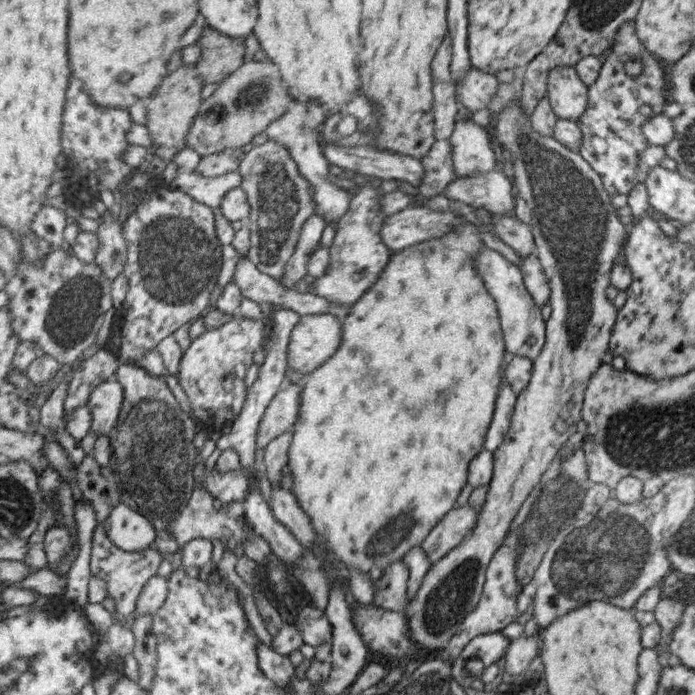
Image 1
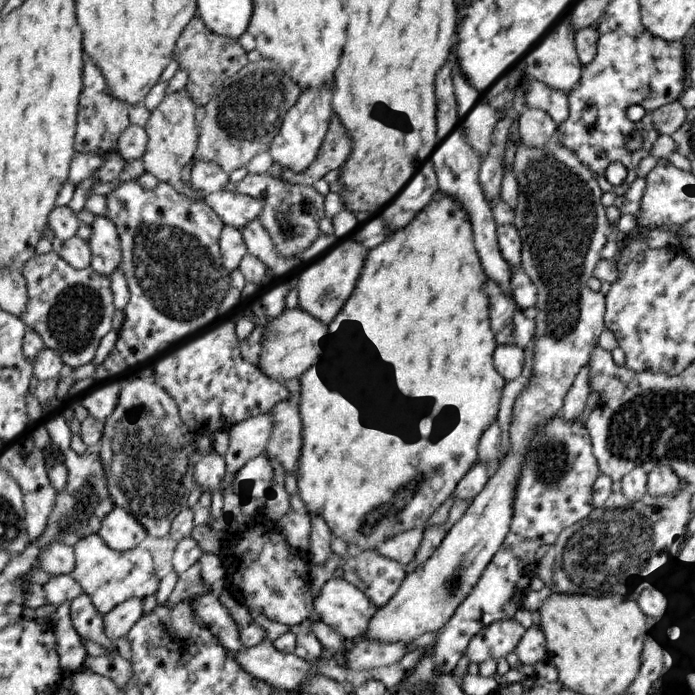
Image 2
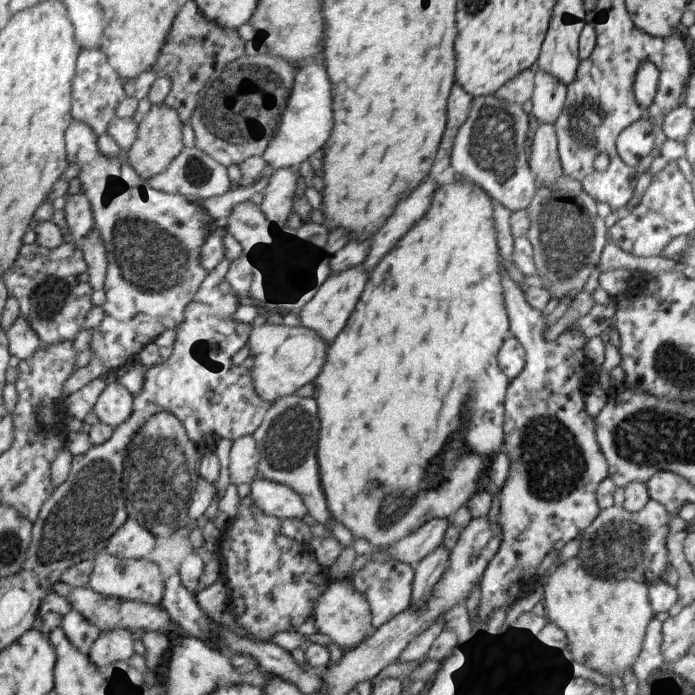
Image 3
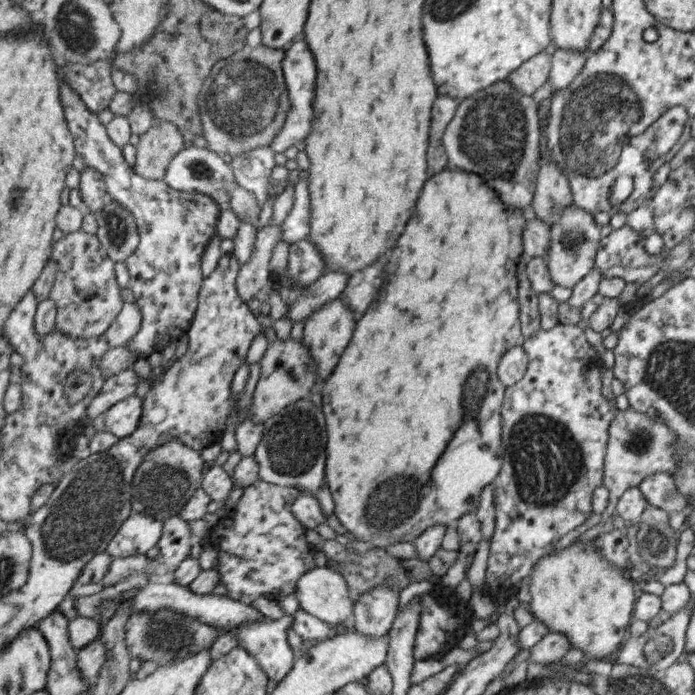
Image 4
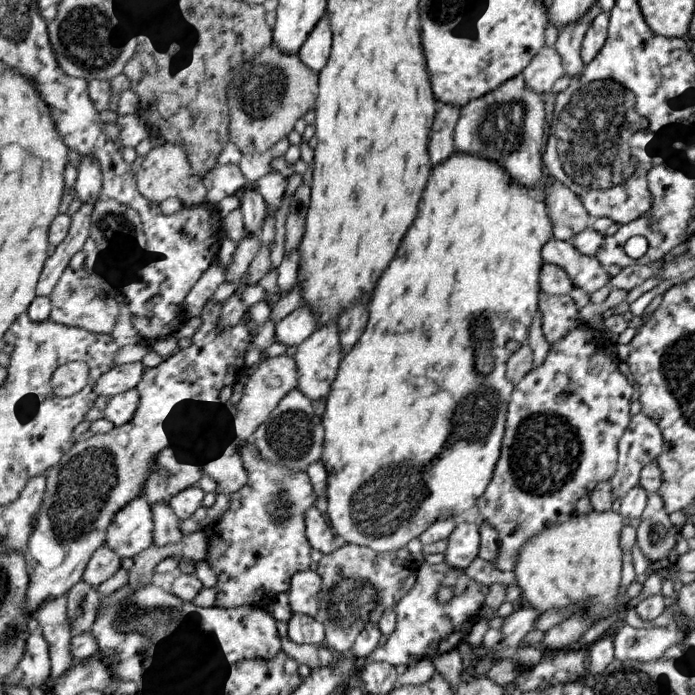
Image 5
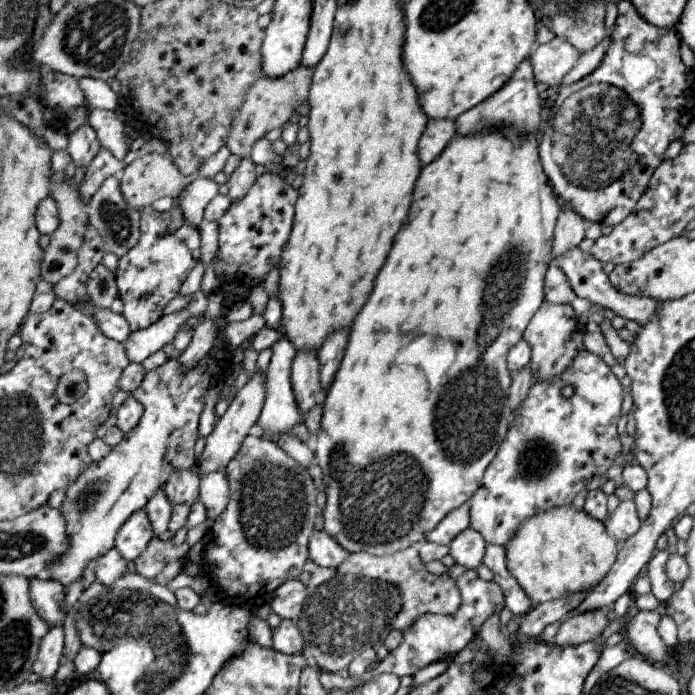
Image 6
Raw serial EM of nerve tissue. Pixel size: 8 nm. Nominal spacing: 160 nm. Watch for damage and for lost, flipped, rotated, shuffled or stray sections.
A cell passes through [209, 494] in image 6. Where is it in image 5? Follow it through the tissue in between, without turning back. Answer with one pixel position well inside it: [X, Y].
[230, 472]

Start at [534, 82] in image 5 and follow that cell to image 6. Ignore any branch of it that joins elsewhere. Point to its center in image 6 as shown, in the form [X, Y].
[553, 61]

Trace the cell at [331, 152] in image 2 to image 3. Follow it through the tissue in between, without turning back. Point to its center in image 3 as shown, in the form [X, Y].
[279, 204]

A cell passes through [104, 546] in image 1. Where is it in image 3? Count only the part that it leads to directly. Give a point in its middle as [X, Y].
[140, 580]

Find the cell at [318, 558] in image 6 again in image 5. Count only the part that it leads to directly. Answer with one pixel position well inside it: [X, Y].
[321, 534]

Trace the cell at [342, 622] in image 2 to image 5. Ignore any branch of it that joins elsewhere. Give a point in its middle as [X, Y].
[306, 596]

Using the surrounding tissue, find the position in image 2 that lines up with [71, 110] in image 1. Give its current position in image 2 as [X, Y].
[81, 115]

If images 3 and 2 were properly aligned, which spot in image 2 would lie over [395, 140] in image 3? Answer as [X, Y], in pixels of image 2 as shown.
[390, 142]

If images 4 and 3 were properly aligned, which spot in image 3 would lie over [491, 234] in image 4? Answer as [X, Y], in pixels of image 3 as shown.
[488, 226]

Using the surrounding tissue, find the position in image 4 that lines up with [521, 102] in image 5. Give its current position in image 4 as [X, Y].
[520, 99]

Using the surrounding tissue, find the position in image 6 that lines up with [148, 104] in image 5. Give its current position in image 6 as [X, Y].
[141, 104]

